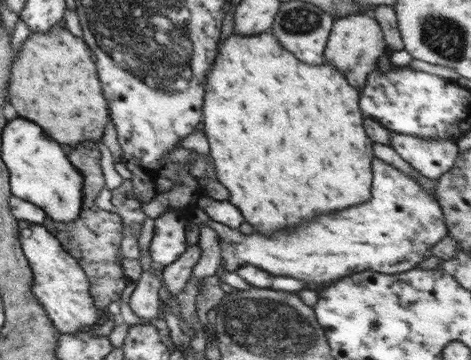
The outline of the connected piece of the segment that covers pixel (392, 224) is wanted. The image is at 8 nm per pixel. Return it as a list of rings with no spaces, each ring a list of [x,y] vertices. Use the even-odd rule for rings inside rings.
[[[373,158],[372,159],[372,186],[371,186],[371,197],[369,201],[361,203],[359,207],[349,207],[349,209],[343,209],[343,211],[337,211],[337,213],[327,213],[327,215],[319,215],[315,217],[311,223],[301,223],[299,227],[293,227],[291,231],[279,231],[279,235],[259,235],[259,233],[251,233],[251,235],[243,235],[241,231],[233,229],[224,223],[213,221],[210,218],[210,215],[203,211],[201,208],[194,206],[193,211],[189,208],[189,212],[192,212],[191,221],[195,225],[208,225],[211,229],[214,229],[218,239],[220,239],[220,258],[223,260],[223,265],[225,266],[226,271],[235,272],[238,267],[243,265],[255,265],[263,271],[268,271],[271,275],[291,275],[295,279],[303,279],[307,283],[313,283],[313,285],[323,285],[323,283],[331,283],[331,281],[337,281],[341,277],[347,277],[351,273],[357,273],[357,271],[365,271],[365,269],[371,269],[371,271],[387,271],[389,275],[393,273],[401,273],[402,271],[409,271],[418,265],[424,259],[430,257],[432,253],[430,252],[431,247],[436,243],[439,243],[448,234],[448,229],[446,223],[444,222],[443,212],[439,202],[431,195],[426,192],[426,189],[413,177],[409,174],[404,174],[403,171],[399,171],[396,167],[385,163],[382,159]]]

